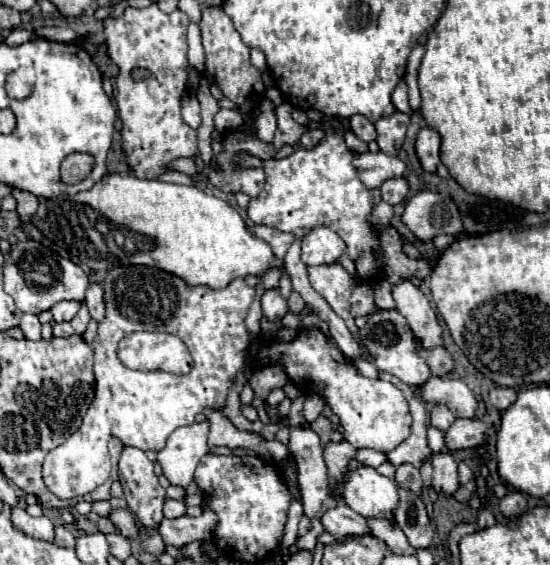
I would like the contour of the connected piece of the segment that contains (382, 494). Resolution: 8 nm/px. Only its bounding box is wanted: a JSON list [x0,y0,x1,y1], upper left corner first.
[339,466,399,518]

